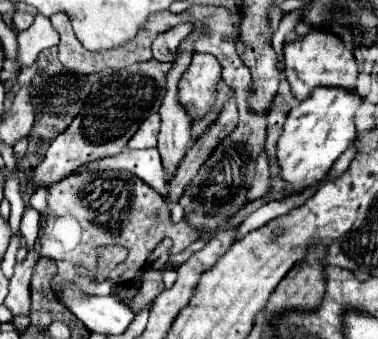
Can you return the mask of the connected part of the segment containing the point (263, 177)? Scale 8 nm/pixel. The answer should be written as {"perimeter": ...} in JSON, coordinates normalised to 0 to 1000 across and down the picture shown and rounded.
{"perimeter":[[[690,451],[680,463],[680,481],[675,481],[675,522],[653,558],[653,593],[675,593],[685,581],[696,581],[696,569],[706,569],[712,558],[712,481],[706,481],[706,457]]]}

